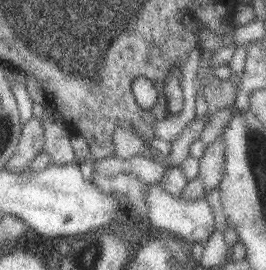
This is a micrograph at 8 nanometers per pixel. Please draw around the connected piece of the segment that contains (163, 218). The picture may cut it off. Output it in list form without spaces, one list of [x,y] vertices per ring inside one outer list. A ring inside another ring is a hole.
[[[157,183],[145,185],[143,191],[147,210],[146,219],[150,226],[155,229],[190,243],[203,243],[208,236],[214,232],[212,211],[204,197],[194,200],[184,200],[168,194],[168,192],[162,190]]]

